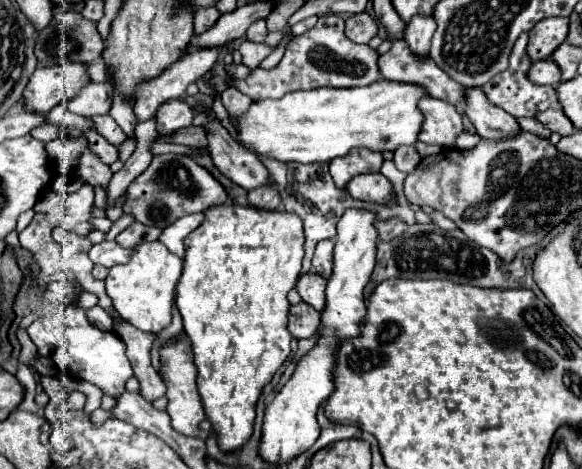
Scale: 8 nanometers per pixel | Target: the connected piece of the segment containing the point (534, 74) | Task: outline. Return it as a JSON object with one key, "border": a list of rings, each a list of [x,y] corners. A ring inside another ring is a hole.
{"border":[[[550,59],[534,61],[528,69],[528,79],[536,85],[552,85],[554,87],[560,83],[560,69]]]}

